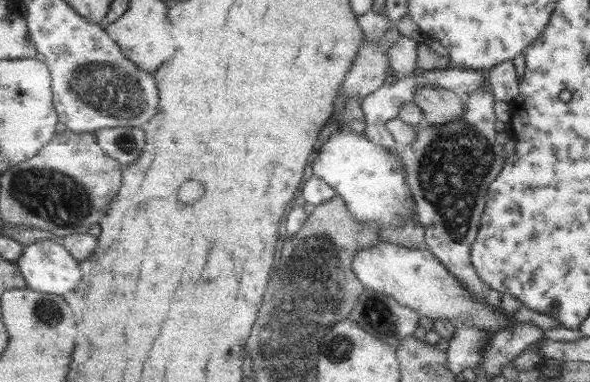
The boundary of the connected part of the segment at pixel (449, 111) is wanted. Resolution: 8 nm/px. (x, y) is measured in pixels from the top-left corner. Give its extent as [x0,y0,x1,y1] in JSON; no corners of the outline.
[416,84,465,125]

